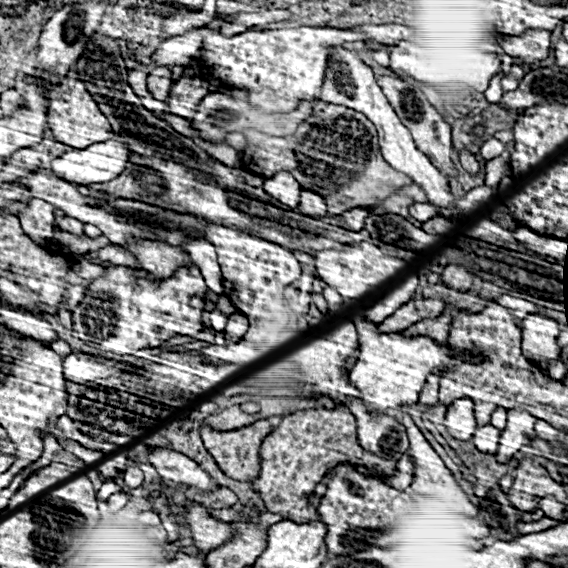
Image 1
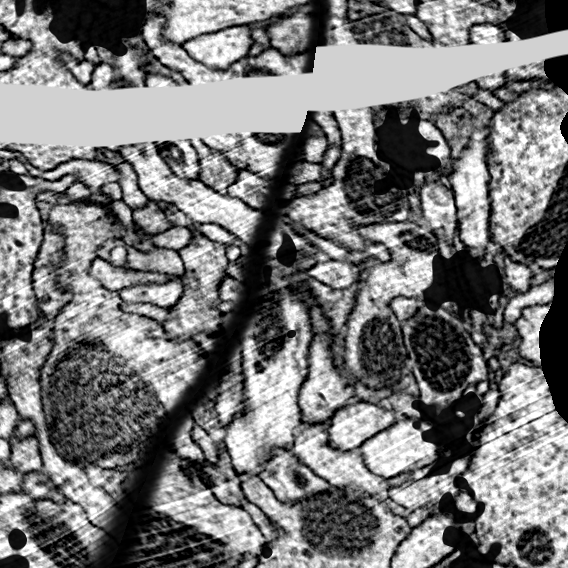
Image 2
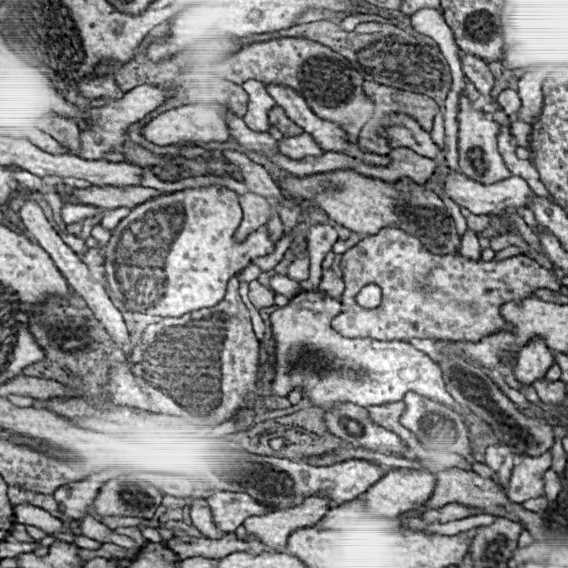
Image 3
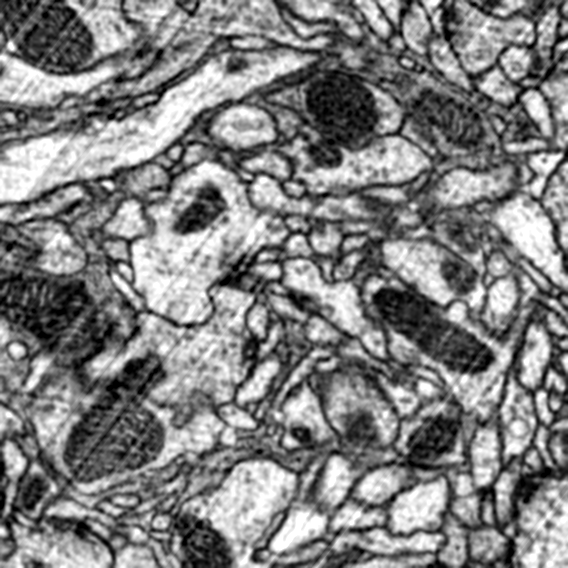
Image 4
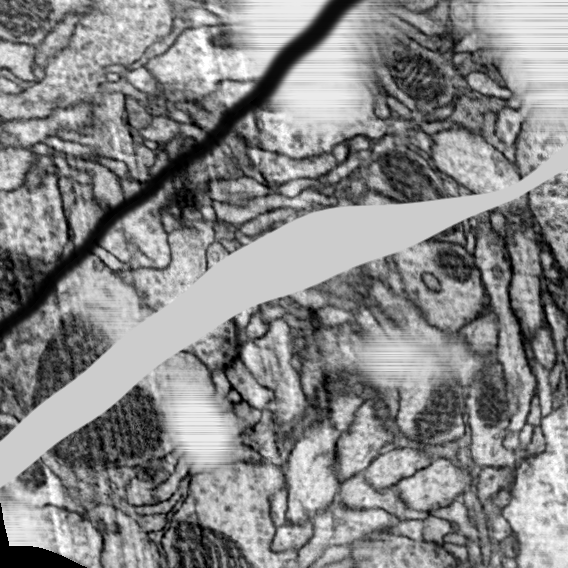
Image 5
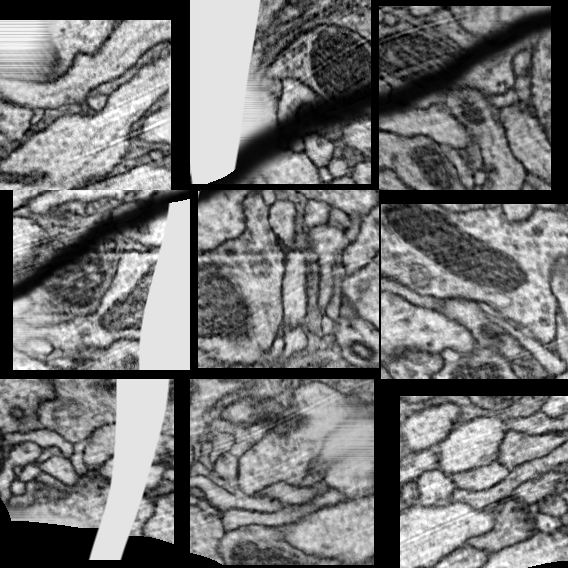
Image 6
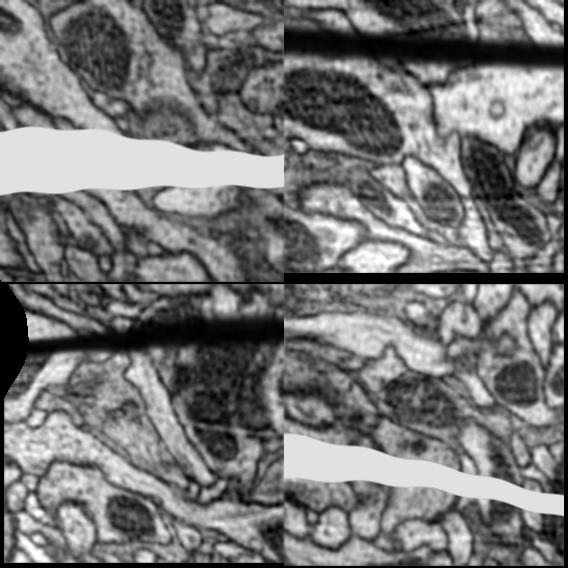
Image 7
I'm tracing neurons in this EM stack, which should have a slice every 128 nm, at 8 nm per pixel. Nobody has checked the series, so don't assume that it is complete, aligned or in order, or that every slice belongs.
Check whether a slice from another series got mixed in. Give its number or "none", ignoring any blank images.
none

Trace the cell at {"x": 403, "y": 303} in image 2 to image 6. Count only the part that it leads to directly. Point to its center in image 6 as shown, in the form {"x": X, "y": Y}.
{"x": 505, "y": 174}

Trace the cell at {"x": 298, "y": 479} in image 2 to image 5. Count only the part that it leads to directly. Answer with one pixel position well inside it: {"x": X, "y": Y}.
{"x": 340, "y": 526}

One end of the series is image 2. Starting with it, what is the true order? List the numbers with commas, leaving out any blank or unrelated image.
2, 5, 4, 6, 3, 7, 1

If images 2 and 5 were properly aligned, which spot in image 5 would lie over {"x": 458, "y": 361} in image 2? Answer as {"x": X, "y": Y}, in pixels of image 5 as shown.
{"x": 512, "y": 401}

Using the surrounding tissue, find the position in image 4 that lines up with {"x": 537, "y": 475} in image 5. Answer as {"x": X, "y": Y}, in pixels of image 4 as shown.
{"x": 542, "y": 493}

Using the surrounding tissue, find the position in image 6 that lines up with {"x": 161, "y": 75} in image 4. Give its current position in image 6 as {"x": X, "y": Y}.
{"x": 116, "y": 73}

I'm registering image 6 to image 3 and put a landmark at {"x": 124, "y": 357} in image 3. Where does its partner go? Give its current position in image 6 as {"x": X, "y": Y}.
{"x": 122, "y": 296}

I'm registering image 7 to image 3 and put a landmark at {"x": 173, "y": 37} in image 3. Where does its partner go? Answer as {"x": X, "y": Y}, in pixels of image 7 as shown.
{"x": 212, "y": 60}

